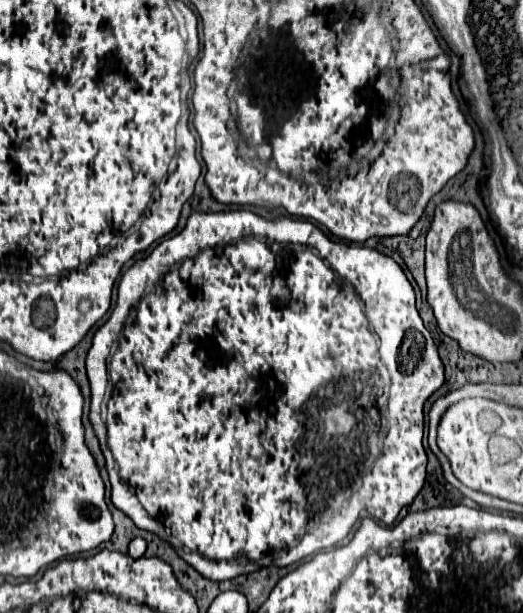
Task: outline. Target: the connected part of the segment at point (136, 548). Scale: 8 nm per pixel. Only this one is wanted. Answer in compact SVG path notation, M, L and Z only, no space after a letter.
M134 538L132 542L130 542L130 546L128 546L128 554L132 556L132 558L140 558L140 556L144 556L144 552L146 552L146 540L144 538Z

